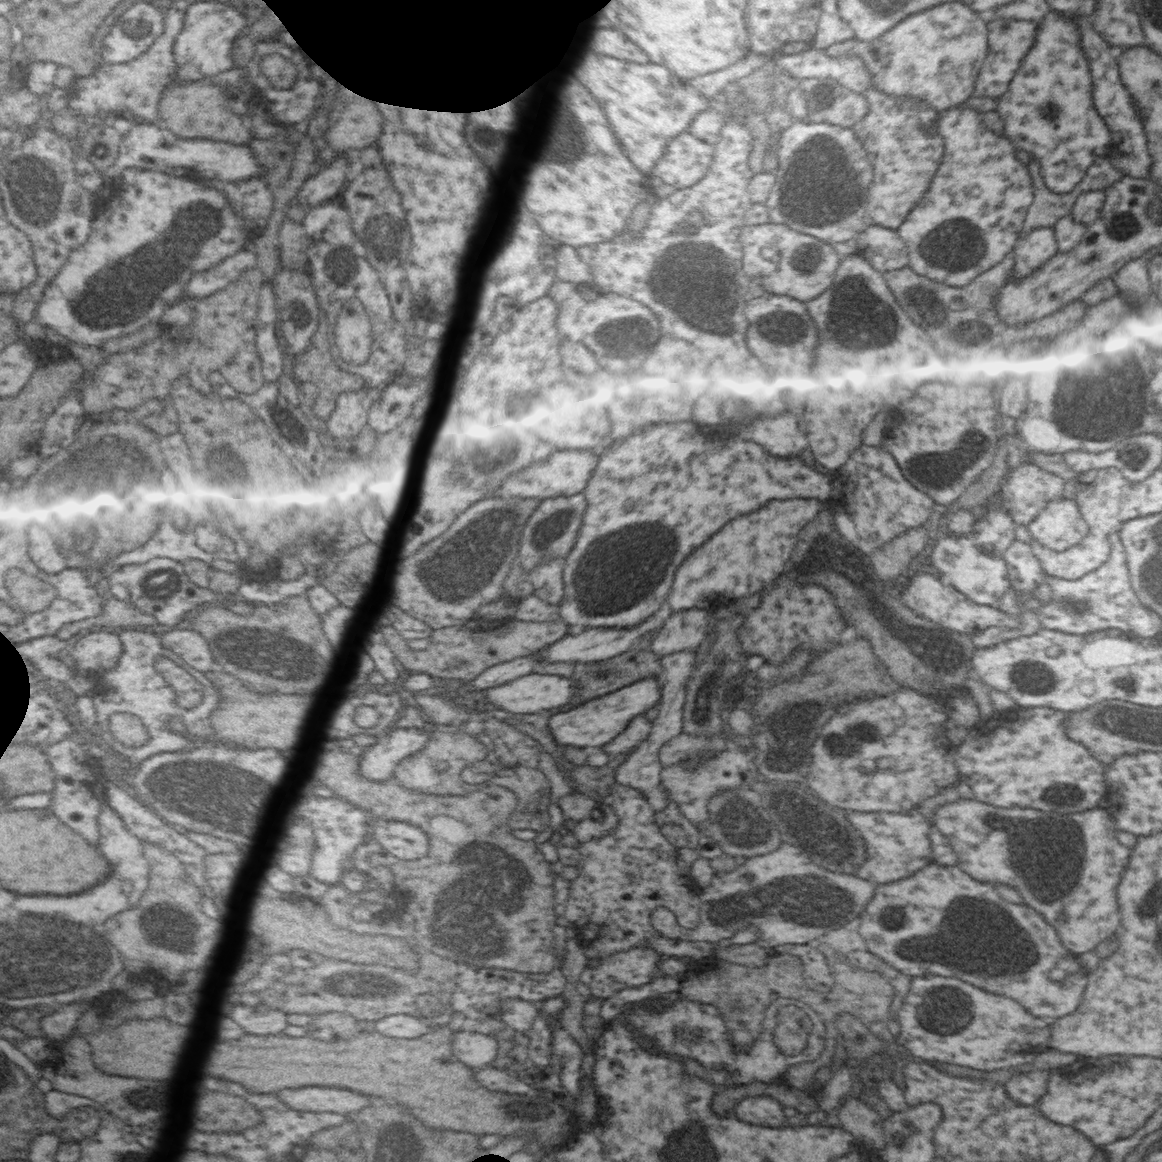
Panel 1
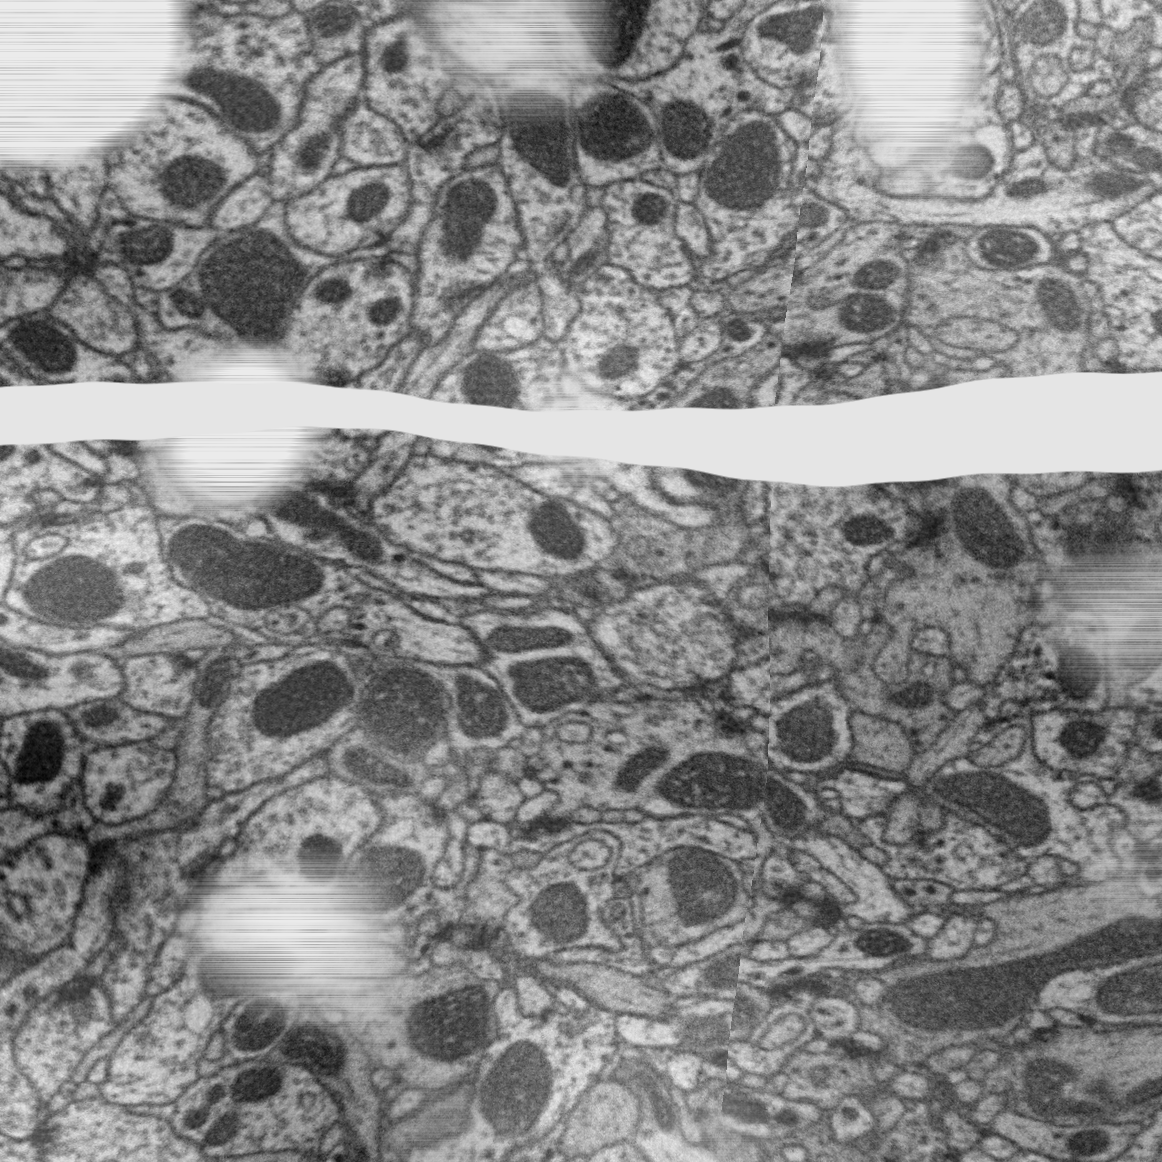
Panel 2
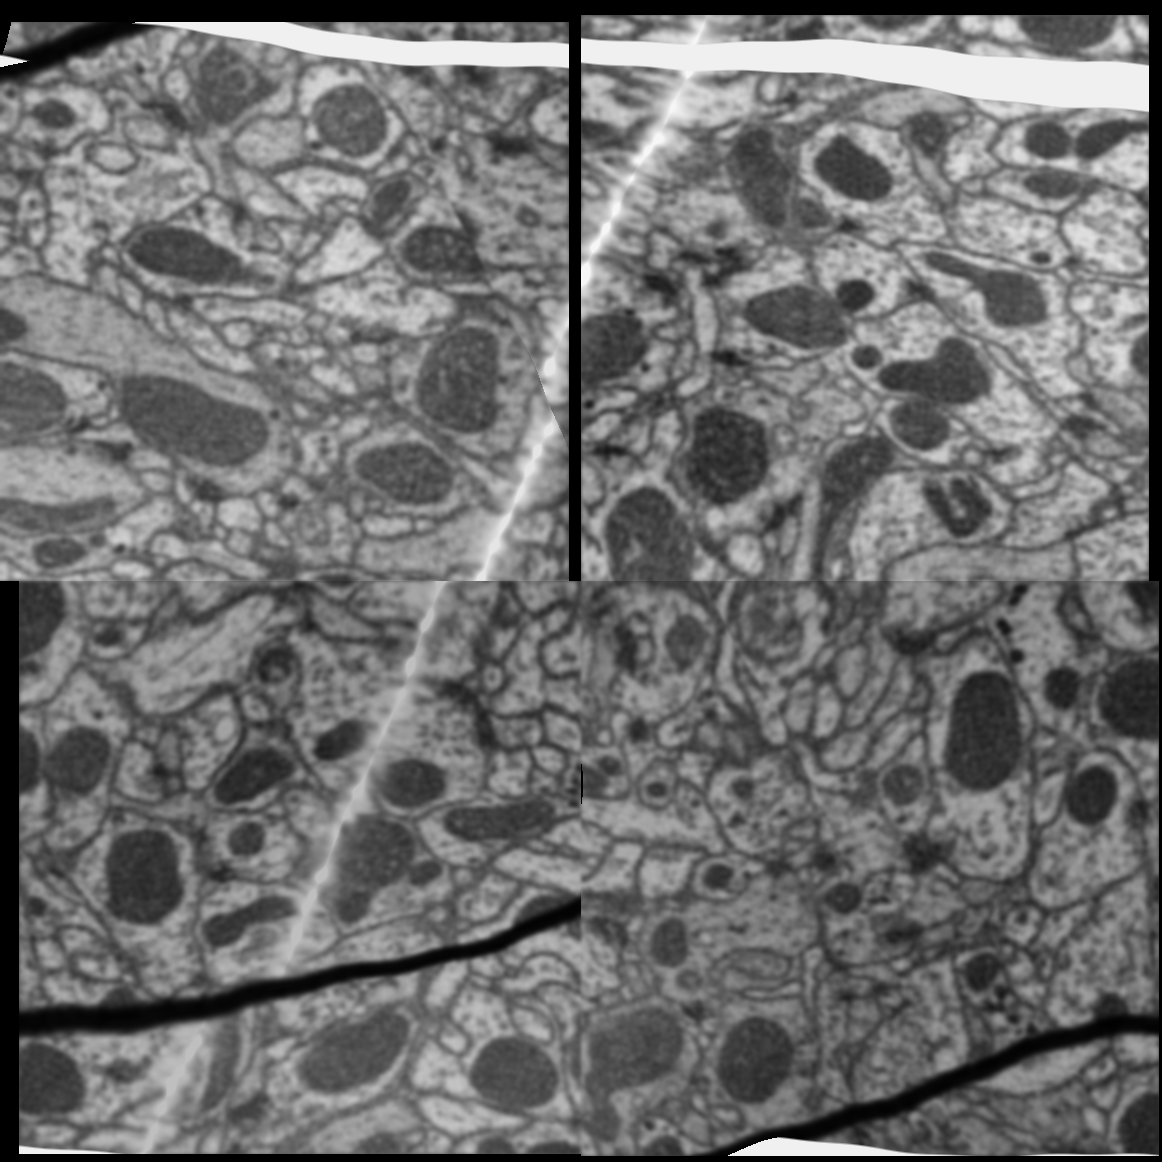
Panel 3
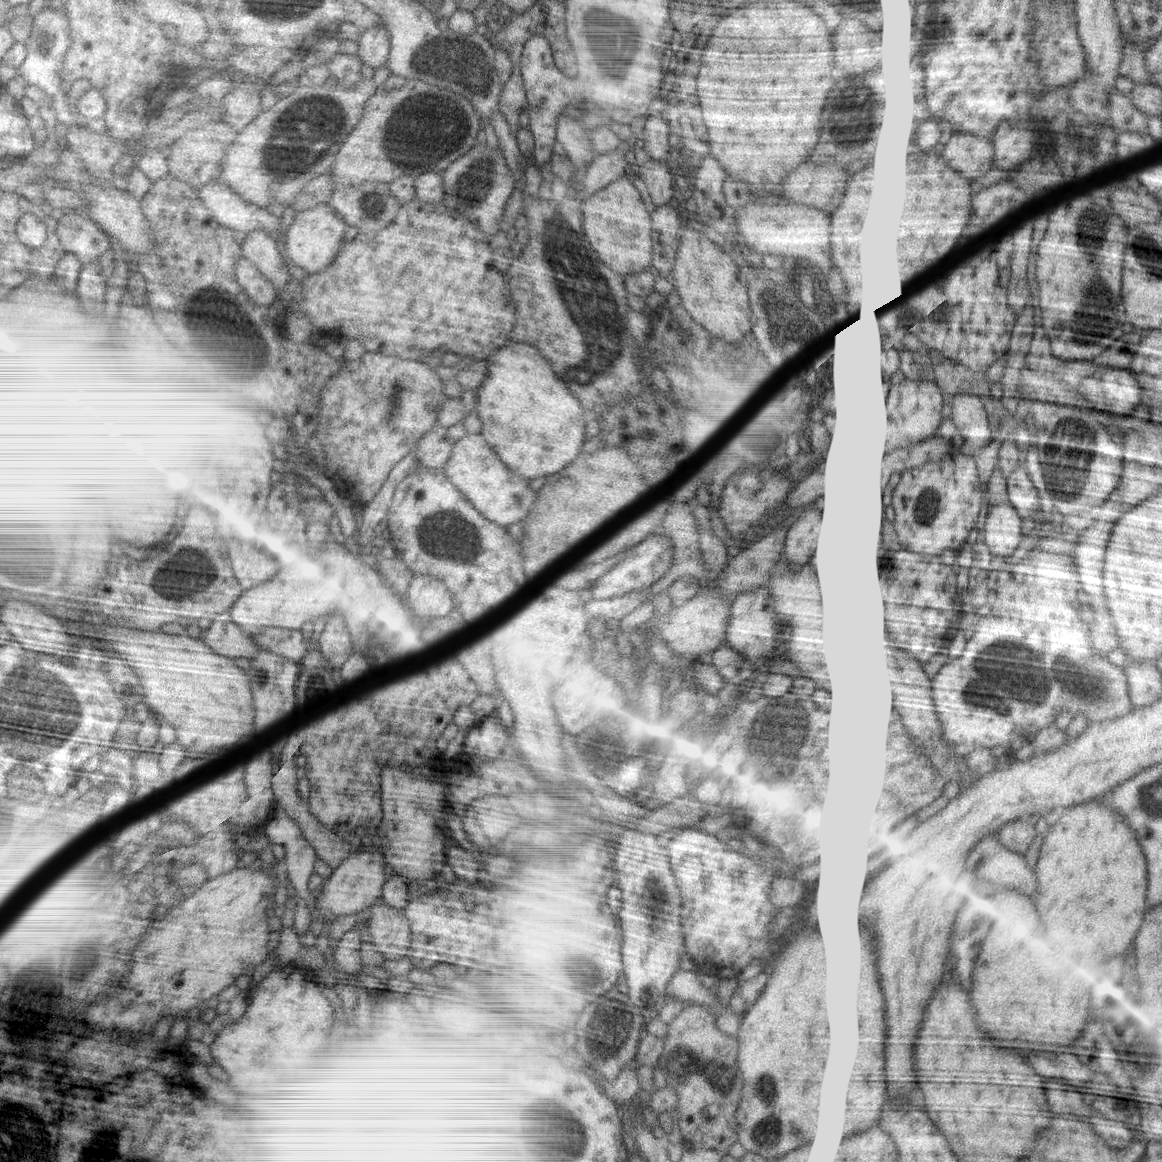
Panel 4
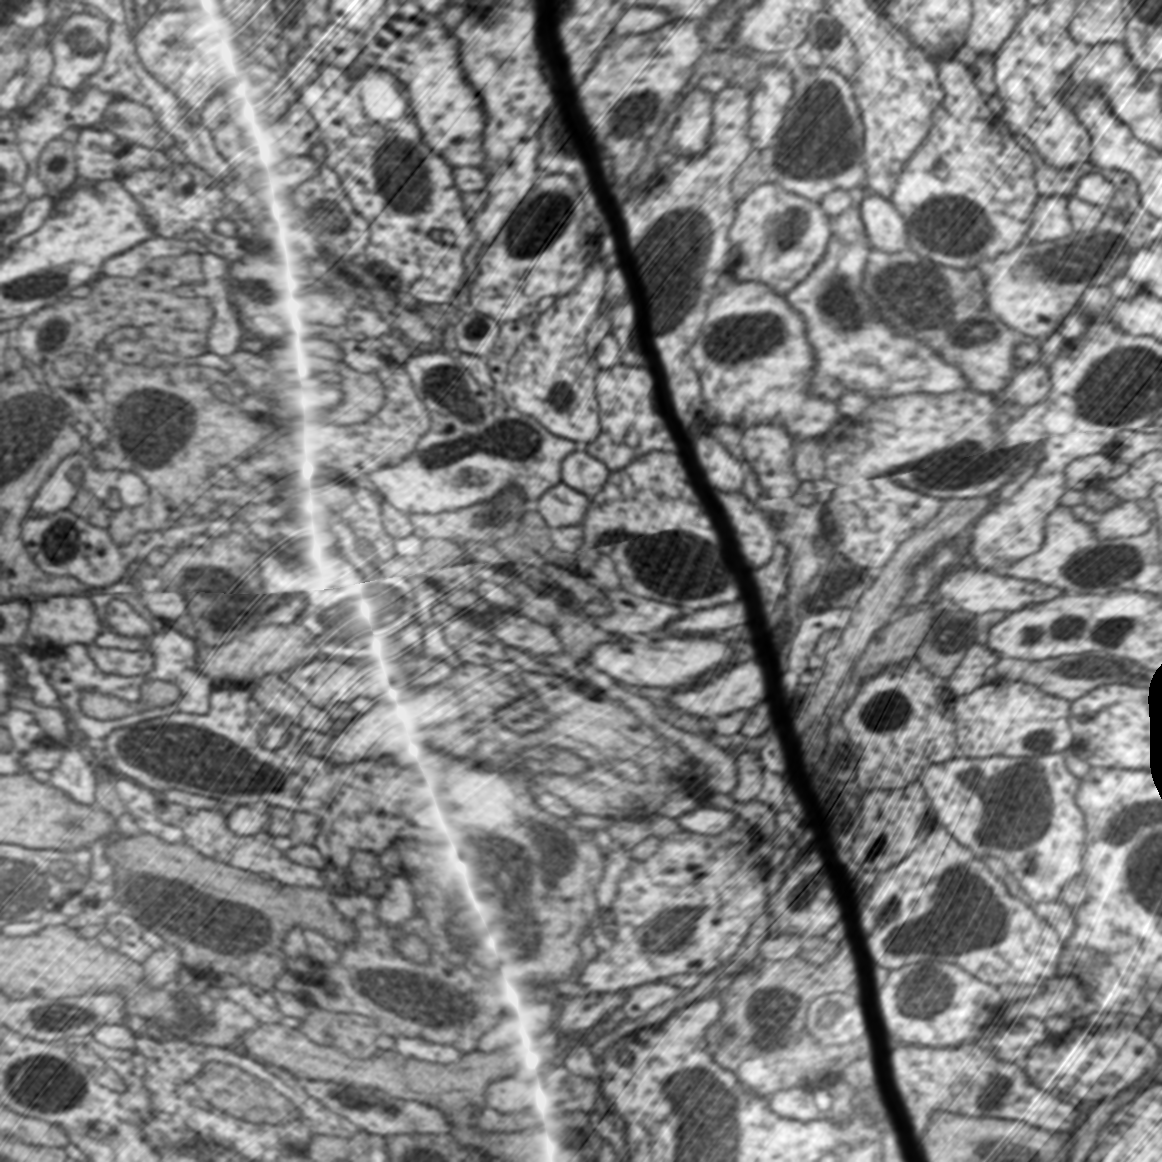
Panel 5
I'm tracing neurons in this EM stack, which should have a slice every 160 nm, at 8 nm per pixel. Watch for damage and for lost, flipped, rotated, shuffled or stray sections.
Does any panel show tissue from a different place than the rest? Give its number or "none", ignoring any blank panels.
4

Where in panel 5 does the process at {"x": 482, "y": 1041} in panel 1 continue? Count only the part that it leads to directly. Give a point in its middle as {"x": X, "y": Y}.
{"x": 507, "y": 1096}

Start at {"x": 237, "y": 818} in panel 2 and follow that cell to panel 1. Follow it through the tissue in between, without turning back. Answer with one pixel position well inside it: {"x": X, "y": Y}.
{"x": 1068, "y": 870}

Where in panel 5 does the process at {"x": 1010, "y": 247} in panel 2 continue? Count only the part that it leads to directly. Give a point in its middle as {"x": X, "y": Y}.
{"x": 126, "y": 265}

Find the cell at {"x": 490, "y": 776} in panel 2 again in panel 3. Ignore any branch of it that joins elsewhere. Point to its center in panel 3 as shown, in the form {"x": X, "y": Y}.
{"x": 666, "y": 248}

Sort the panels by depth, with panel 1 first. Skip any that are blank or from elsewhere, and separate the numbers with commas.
1, 5, 3, 2

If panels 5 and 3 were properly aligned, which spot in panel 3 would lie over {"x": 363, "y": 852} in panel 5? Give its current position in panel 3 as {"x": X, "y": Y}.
{"x": 363, "y": 346}

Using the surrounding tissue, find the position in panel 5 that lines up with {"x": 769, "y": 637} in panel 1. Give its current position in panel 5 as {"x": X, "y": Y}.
{"x": 811, "y": 650}

